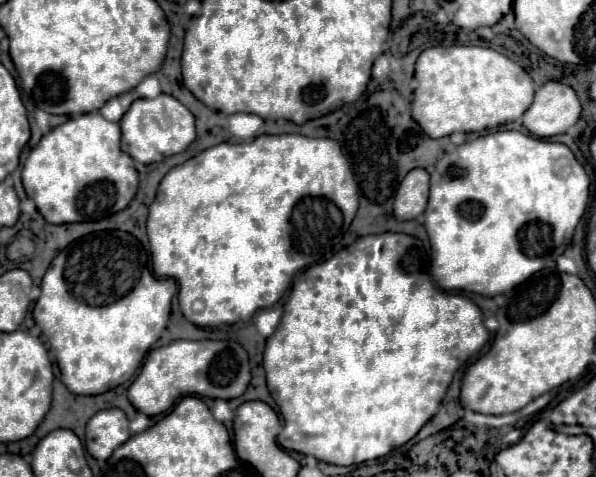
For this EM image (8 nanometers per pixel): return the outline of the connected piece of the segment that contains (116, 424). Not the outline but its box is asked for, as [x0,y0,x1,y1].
[85,409,131,459]

